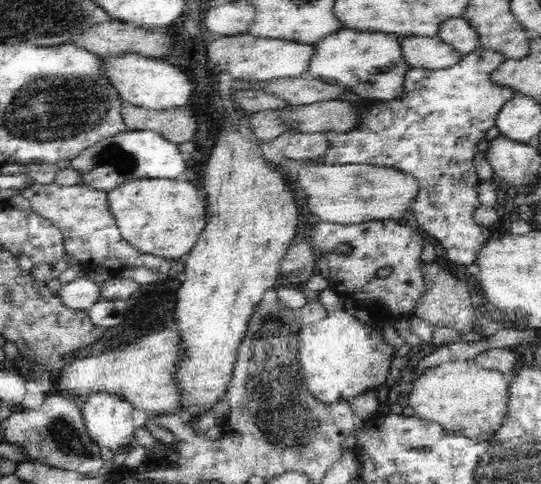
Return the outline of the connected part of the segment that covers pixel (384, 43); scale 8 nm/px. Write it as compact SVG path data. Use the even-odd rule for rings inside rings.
M340 28L311 44L311 56L303 75L327 82L336 80L337 84L364 100L381 100L397 97L401 93L403 72L407 68L409 65L401 58L398 36Z

